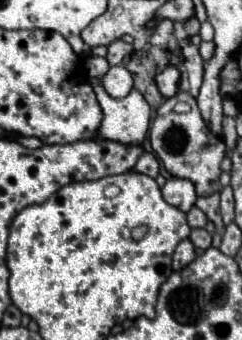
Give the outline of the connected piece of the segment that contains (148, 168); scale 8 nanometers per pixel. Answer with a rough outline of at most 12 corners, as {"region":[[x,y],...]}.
{"region":[[145,152],[135,164],[135,170],[157,178],[159,162]]}

